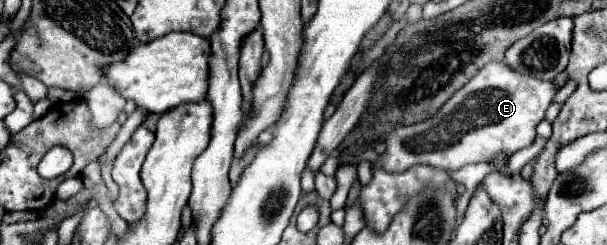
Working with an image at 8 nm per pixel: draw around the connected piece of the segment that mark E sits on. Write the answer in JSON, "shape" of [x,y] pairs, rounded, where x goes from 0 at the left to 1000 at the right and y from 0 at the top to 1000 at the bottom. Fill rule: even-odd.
{"shape":[[[811,249],[755,363],[725,437],[722,469],[682,510],[652,518],[636,567],[636,624],[619,665],[636,698],[669,698],[689,665],[751,698],[774,665],[807,665],[817,641],[843,633],[880,584],[883,510],[896,486],[913,388],[916,355],[909,331],[853,306],[834,257]]]}

